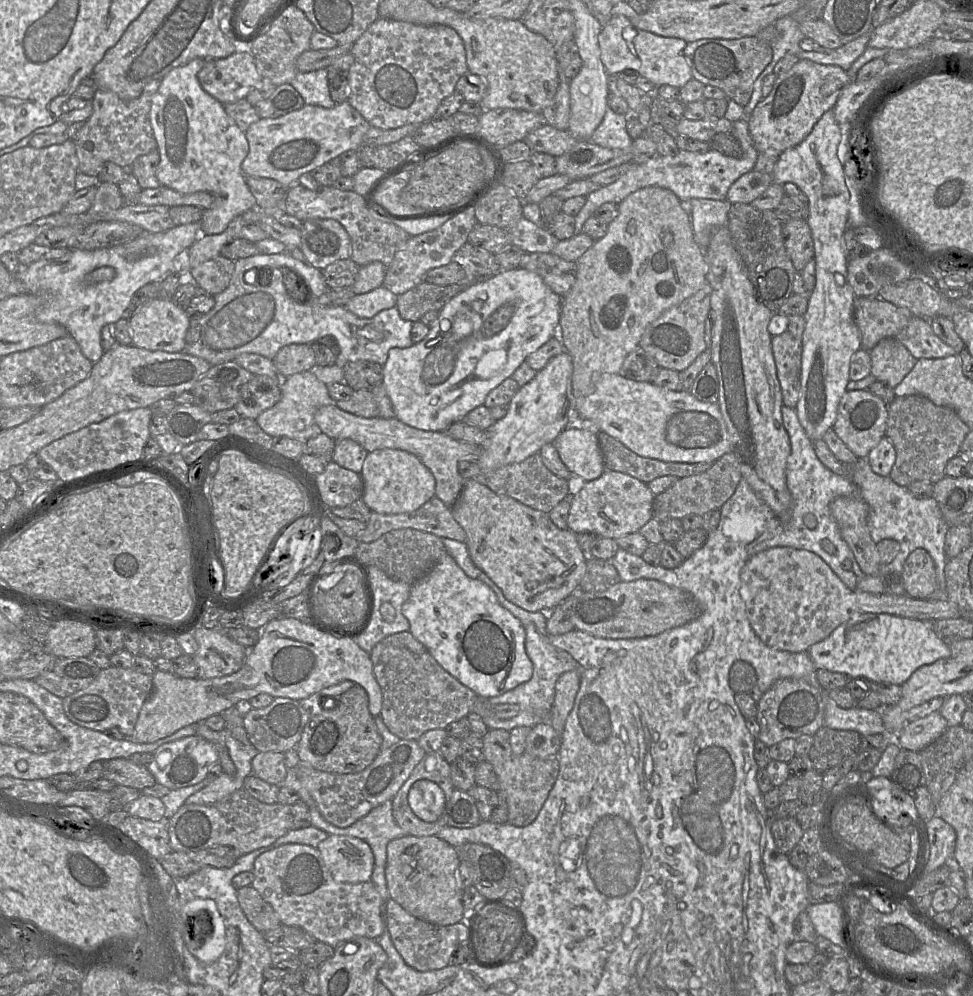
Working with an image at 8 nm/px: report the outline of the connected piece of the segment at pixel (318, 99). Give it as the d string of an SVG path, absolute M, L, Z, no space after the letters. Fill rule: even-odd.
M327 68L298 72L290 84L299 92L305 104L333 108L336 103L330 96L327 76Z

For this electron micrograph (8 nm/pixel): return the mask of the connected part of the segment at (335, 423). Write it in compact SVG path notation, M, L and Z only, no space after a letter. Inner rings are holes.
M335 403L322 406L314 414L314 420L321 432L336 440L351 439L369 453L382 449L397 449L415 455L433 474L435 496L447 507L459 497L465 480L458 472L458 462L466 455L480 455L481 447L453 439L443 432L424 431L411 427L397 418L363 418L341 410Z

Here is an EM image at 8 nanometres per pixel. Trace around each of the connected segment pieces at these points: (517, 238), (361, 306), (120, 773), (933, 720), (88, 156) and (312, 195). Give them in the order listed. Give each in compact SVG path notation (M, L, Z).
M525 217L509 227L512 244L527 253L549 253L559 241L543 225L536 225Z
M382 285L367 293L354 295L346 303L345 308L360 318L372 318L396 304L397 295Z
M114 758L104 761L102 777L116 785L138 790L153 786L156 783L147 766L136 764L130 758Z
M935 711L906 723L896 735L896 741L901 749L919 752L940 737L947 727L945 718L939 711Z
M159 80L148 83L141 95L124 101L112 91L98 89L92 99L92 114L73 138L78 158L78 169L89 176L98 176L106 162L130 168L140 156L157 149L150 123L153 95L160 86Z
M300 183L292 185L287 192L285 212L301 221L309 219L334 219L345 228L351 239L351 260L359 267L379 261L386 267L391 264L395 253L409 239L410 235L394 221L372 213L365 206L363 196L355 191L340 190L333 186L320 187L312 191Z

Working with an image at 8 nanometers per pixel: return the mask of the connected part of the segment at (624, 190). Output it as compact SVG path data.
M729 99L725 118L733 123L731 133L742 146L743 155L741 158L729 157L710 149L704 153L680 150L673 156L655 155L632 161L629 164L629 169L615 182L602 186L586 196L584 206L575 216L575 234L582 233L585 221L594 215L595 210L603 203L619 204L629 194L644 187L658 186L669 189L683 203L694 198L725 200L731 185L742 175L753 170L759 154L749 132L748 120L745 120L744 117L744 107Z

